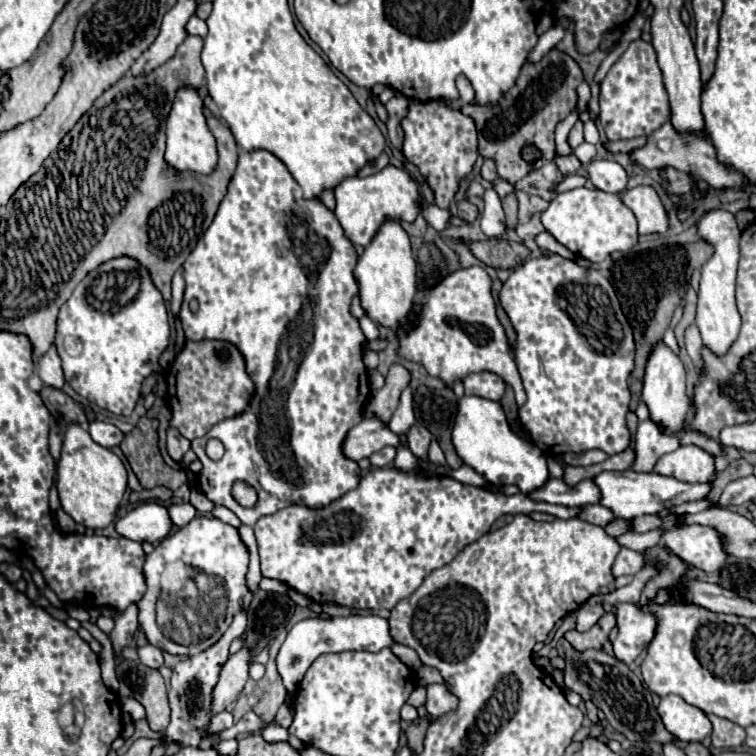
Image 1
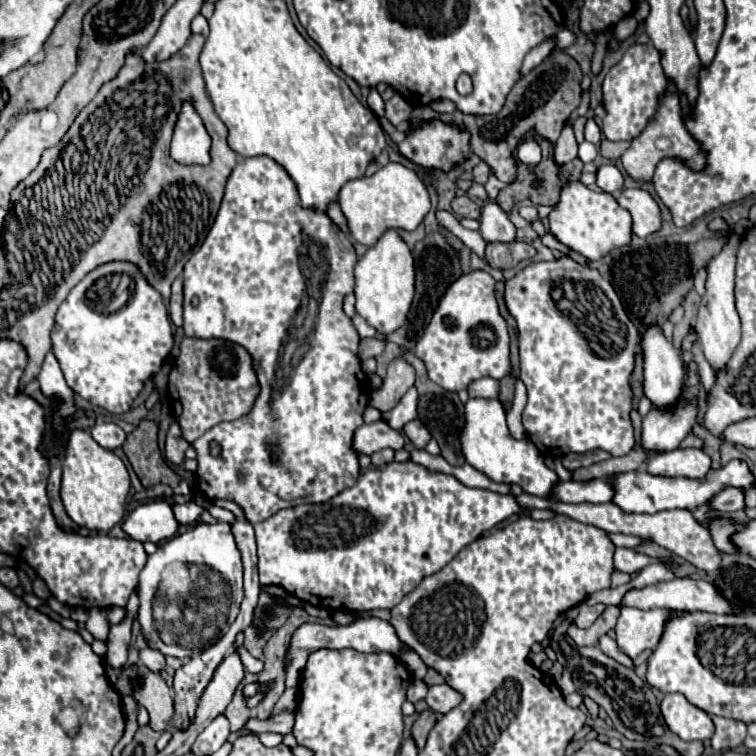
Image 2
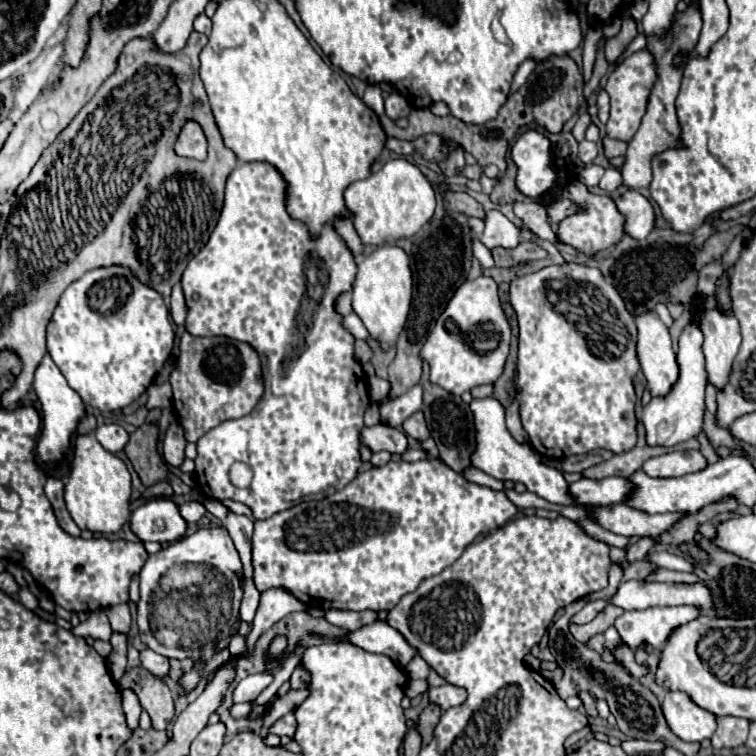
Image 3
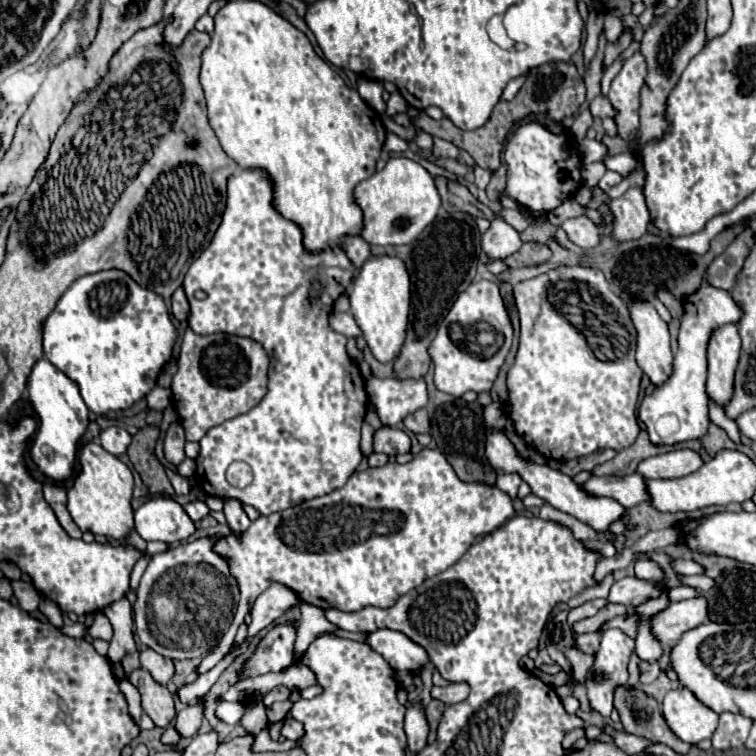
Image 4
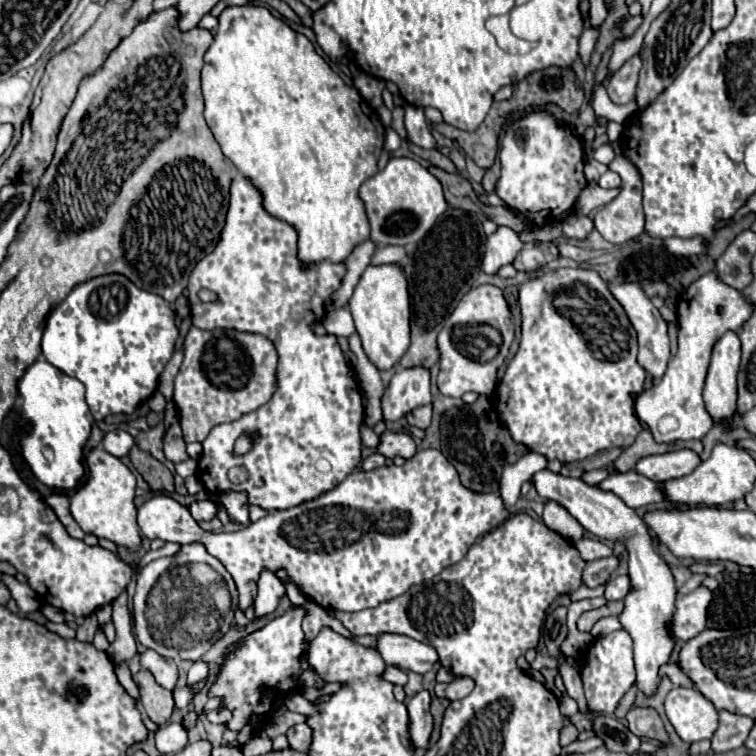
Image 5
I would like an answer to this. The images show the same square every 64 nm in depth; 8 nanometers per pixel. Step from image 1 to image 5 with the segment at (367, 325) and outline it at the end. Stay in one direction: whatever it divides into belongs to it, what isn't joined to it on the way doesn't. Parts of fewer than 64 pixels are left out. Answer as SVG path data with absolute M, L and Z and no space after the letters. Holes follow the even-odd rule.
M338 308L332 312L326 312L324 320L322 320L326 332L334 334L334 336L352 336L356 332L354 328L354 320L348 308Z

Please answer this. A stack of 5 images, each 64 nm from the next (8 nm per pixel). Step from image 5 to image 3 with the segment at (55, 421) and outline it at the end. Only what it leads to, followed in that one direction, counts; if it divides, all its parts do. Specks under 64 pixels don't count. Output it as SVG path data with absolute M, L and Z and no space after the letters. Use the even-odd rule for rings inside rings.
M46 354L36 370L36 378L34 378L34 390L38 394L38 400L42 404L42 434L38 440L38 458L46 464L56 464L62 460L64 452L68 450L70 438L80 422L80 418L84 416L84 402L82 398L68 386L66 378L62 376L60 368L54 364L54 360L50 358L50 354Z

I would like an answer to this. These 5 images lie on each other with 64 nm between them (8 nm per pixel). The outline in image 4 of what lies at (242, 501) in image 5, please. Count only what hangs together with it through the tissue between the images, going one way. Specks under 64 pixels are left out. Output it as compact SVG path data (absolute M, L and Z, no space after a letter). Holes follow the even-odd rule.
M224 500L224 516L234 536L242 536L250 528L250 518L246 516L238 500Z

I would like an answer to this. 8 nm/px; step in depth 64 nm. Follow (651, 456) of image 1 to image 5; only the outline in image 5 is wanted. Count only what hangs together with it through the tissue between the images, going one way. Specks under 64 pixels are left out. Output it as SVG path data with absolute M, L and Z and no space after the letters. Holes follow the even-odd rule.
M714 272L698 278L678 298L678 352L668 362L668 370L658 384L644 390L636 398L636 416L648 424L656 442L700 440L708 434L714 420L706 410L702 388L710 364L712 344L726 332L742 326L752 314L752 306L744 296L716 278Z

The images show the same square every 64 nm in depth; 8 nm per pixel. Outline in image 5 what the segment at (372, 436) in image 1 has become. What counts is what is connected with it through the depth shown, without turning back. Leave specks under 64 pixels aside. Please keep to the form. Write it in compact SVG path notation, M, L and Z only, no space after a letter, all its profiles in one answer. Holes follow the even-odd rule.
M386 430L386 432L380 434L380 444L378 444L376 450L386 458L394 458L394 456L412 458L416 454L416 444L414 444L412 436L406 434L406 432Z

